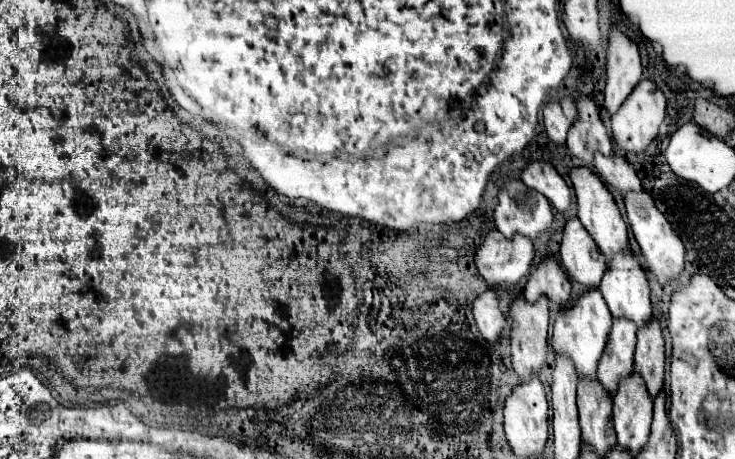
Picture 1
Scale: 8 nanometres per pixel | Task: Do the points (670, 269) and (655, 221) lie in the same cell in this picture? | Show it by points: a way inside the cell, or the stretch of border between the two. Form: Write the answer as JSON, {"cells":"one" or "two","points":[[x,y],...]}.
{"cells":"one","points":[[659,248]]}

